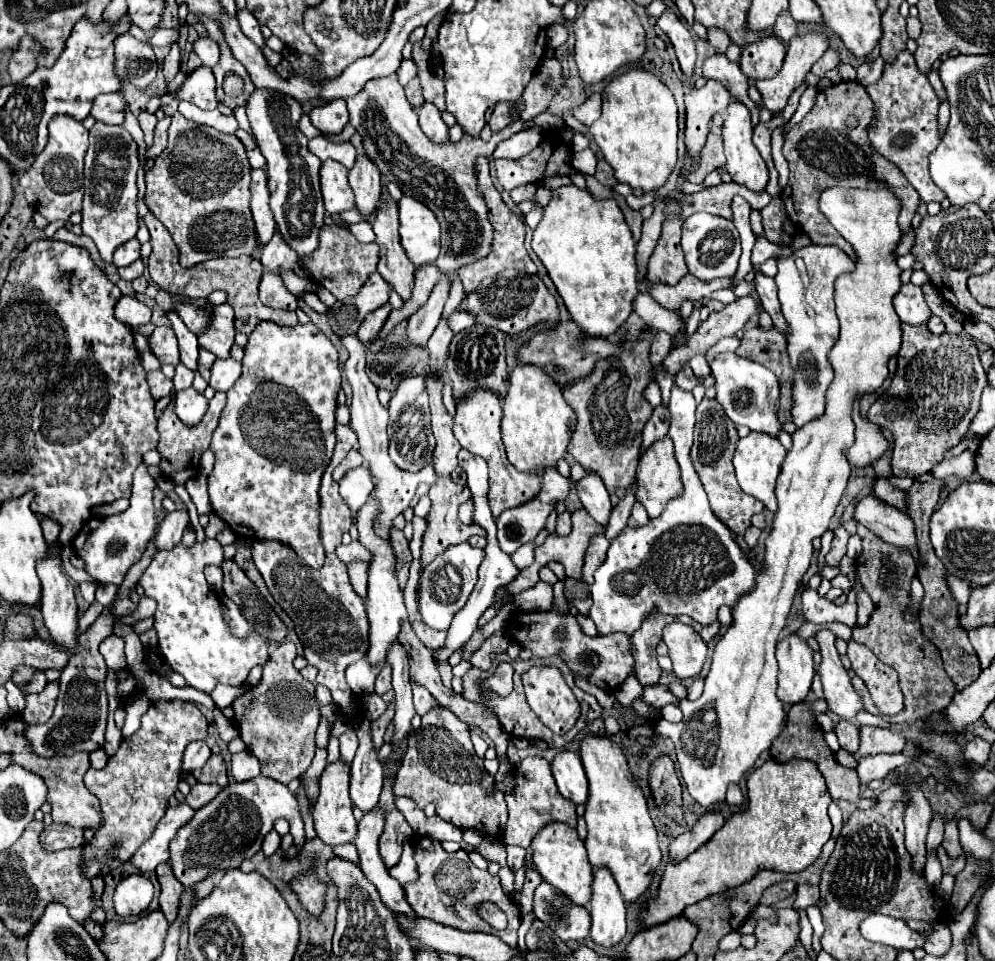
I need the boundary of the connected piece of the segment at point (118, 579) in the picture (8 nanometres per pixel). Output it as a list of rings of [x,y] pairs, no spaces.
[[[140,465],[134,473],[130,507],[124,513],[110,517],[92,517],[84,529],[74,539],[74,551],[86,563],[86,571],[96,583],[114,583],[120,585],[128,569],[138,563],[146,551],[148,541],[156,533],[156,507],[154,507],[154,479],[150,477],[146,465]]]

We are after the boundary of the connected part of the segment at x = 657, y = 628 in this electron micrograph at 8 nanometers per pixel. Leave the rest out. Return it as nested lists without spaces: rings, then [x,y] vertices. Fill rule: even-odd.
[[[652,615],[652,619],[644,621],[640,631],[630,637],[632,657],[634,657],[634,673],[642,687],[654,685],[660,679],[660,665],[656,661],[656,645],[662,641],[662,629],[672,623],[670,615]]]

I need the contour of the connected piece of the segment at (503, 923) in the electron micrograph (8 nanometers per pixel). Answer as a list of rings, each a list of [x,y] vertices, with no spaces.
[[[484,902],[482,909],[480,909],[480,915],[484,915],[484,919],[488,921],[492,927],[496,929],[505,929],[507,926],[507,917],[502,910],[496,905],[490,902]]]

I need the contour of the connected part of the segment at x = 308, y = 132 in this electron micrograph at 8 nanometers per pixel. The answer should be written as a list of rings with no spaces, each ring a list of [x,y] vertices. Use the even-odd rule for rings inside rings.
[[[303,114],[301,117],[300,121],[298,122],[298,128],[309,140],[321,134],[320,131],[318,131],[318,129],[312,125],[307,114]]]

